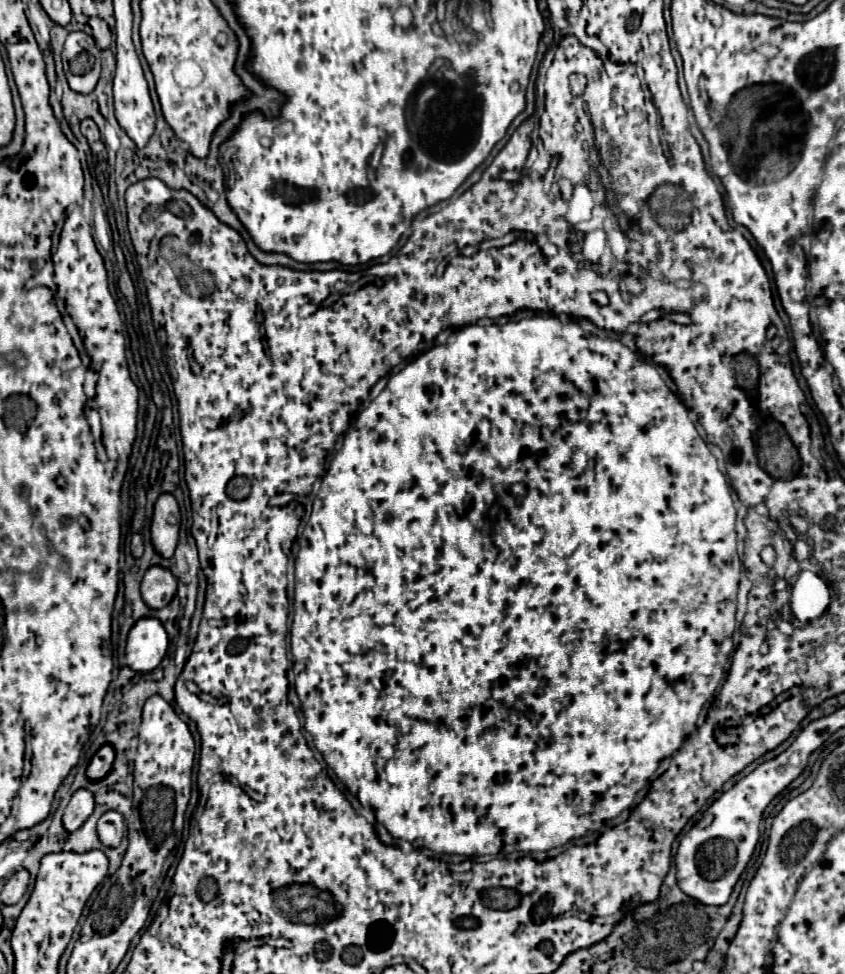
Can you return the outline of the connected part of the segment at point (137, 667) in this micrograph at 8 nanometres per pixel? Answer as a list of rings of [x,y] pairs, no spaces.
[[[141,618],[127,636],[127,666],[135,672],[151,672],[169,648],[169,636],[157,618]]]

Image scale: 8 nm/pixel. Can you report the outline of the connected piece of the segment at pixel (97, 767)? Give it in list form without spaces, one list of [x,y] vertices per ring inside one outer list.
[[[105,744],[96,752],[87,768],[89,780],[101,780],[111,771],[115,760],[115,751],[109,744]]]

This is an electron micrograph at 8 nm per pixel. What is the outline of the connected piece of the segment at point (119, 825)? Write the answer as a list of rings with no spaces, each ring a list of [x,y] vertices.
[[[105,812],[99,822],[97,822],[97,832],[99,832],[99,840],[105,846],[117,848],[125,836],[125,820],[119,812]]]

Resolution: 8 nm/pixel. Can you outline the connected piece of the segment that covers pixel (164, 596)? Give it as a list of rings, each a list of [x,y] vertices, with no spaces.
[[[151,566],[141,580],[141,596],[149,608],[165,608],[177,592],[177,578],[161,566]]]

